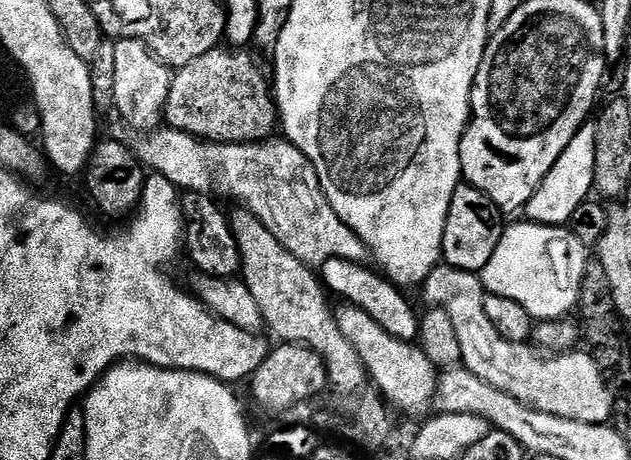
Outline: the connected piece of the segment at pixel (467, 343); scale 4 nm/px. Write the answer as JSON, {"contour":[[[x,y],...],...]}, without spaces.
{"contour":[[[440,264],[426,277],[420,293],[427,298],[431,307],[443,309],[448,314],[460,342],[461,365],[471,370],[481,381],[503,390],[532,409],[551,413],[552,416],[592,425],[611,421],[614,398],[609,395],[605,376],[594,362],[593,353],[581,354],[578,348],[574,348],[569,352],[543,356],[533,345],[504,340],[504,336],[496,332],[492,320],[488,320],[484,313],[487,293],[481,277],[475,271],[457,270]]]}

